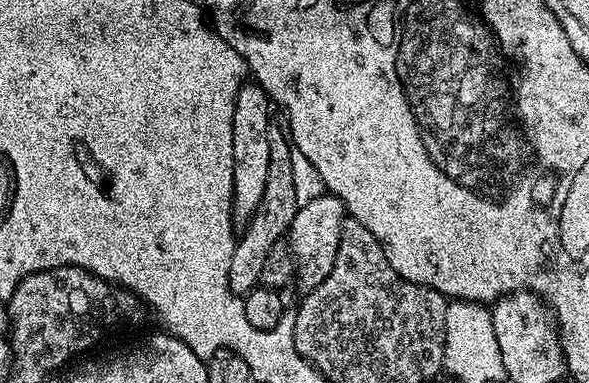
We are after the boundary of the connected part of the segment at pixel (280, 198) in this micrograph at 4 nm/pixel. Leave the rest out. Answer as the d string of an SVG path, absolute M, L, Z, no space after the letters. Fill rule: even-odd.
M271 127L268 131L268 183L264 183L264 199L260 199L260 207L241 230L230 256L230 289L235 295L245 295L259 284L264 259L268 251L272 251L272 243L287 236L298 206L292 179L292 142L283 130L281 133L278 127Z

